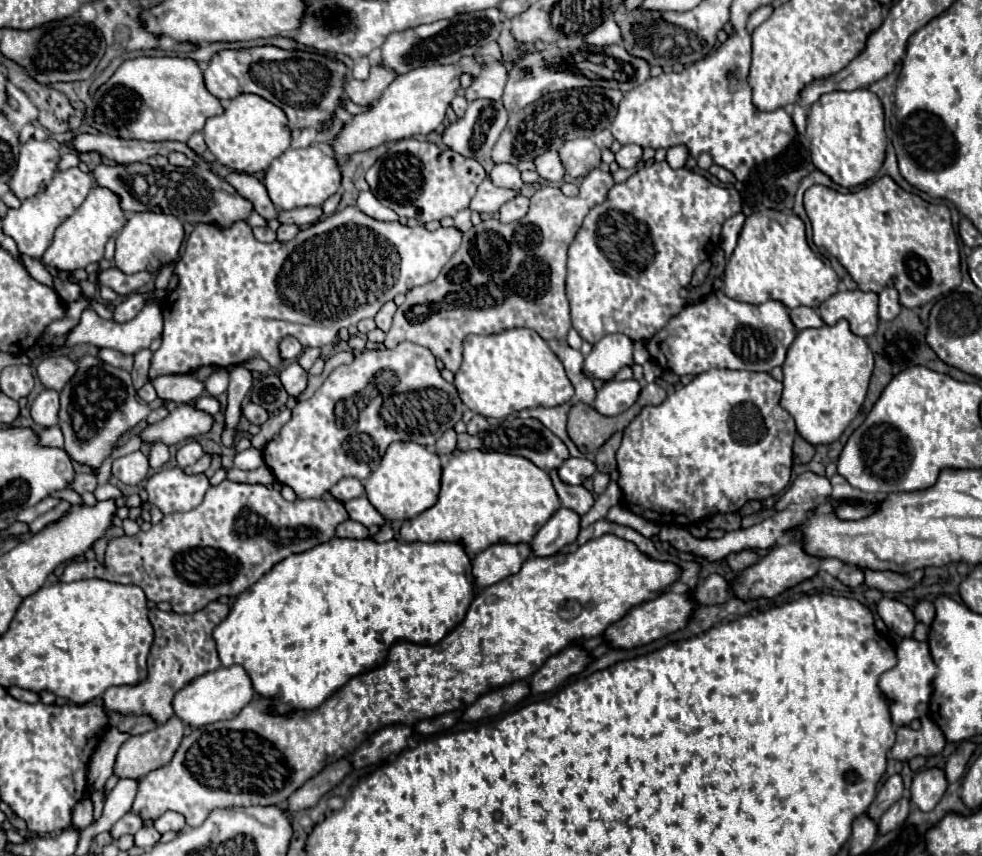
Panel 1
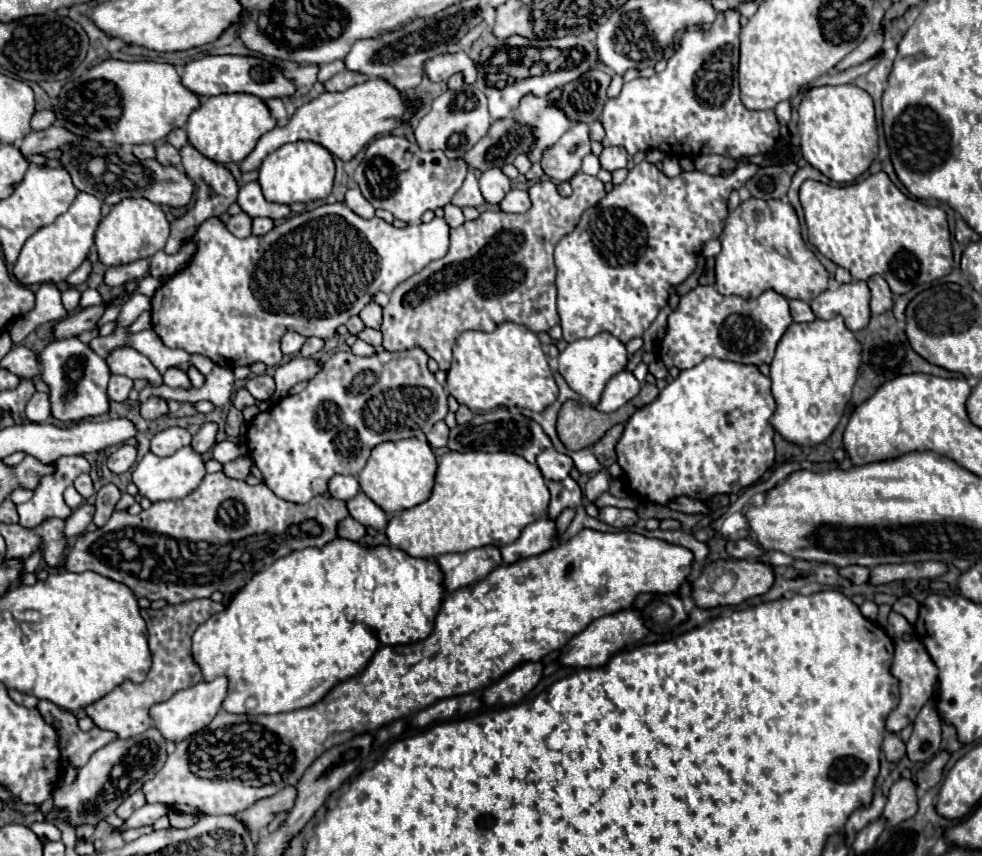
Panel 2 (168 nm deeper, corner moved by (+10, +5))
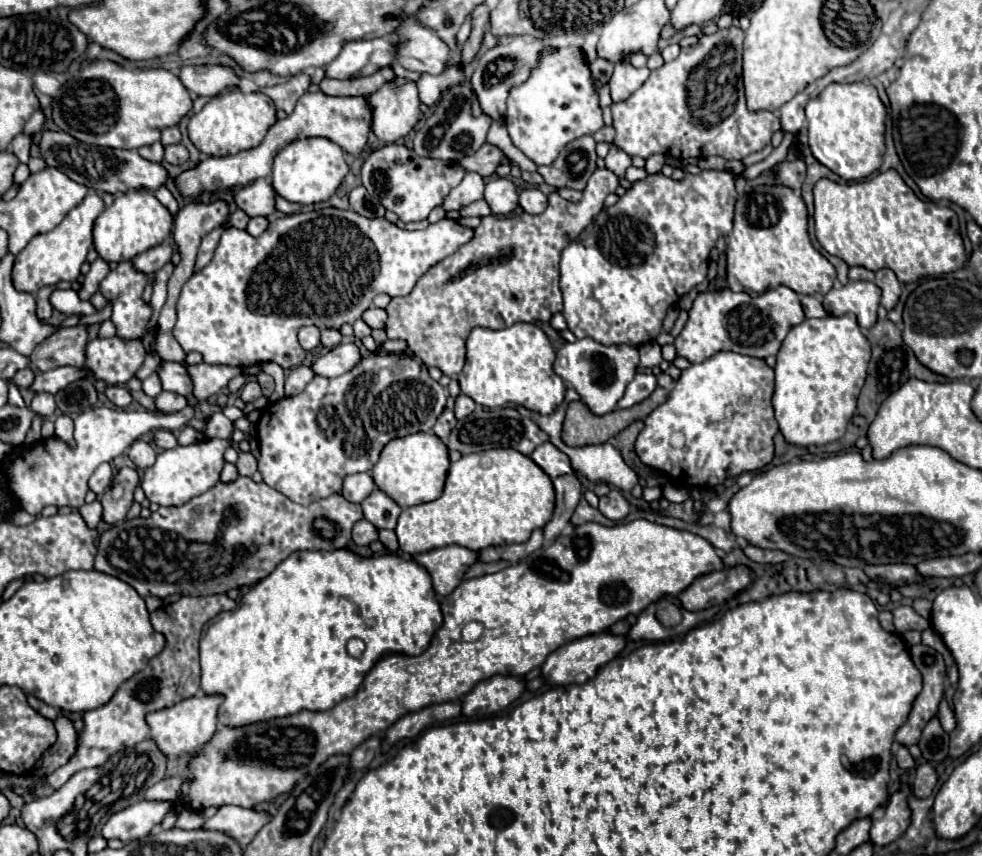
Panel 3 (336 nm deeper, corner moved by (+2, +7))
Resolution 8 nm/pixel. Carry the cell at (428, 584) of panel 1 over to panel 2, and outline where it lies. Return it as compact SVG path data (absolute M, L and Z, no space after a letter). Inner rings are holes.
M336 538L332 542L328 542L324 548L304 548L304 550L296 550L290 552L288 556L278 558L272 566L268 566L266 570L258 572L248 586L244 586L242 590L238 590L238 594L232 598L232 602L228 604L228 608L224 608L222 614L216 614L212 618L208 618L196 632L194 632L194 642L192 642L192 660L198 664L198 668L202 670L204 680L210 680L210 676L220 676L214 678L212 682L200 682L192 688L180 690L176 692L176 696L172 696L170 700L162 702L162 704L154 704L150 708L150 718L154 728L160 730L162 738L166 742L182 742L188 736L196 734L198 730L206 728L212 718L216 716L216 712L220 710L220 704L226 712L230 714L280 714L280 712L292 712L292 710L300 710L300 708L310 708L316 702L320 702L336 684L358 676L360 672L364 672L368 660L372 658L372 654L376 652L376 646L404 646L404 644L412 644L418 640L428 638L432 626L434 626L434 618L442 606L442 596L444 596L444 588L442 588L442 572L438 568L438 564L434 560L424 560L424 558L410 558L406 552L394 548L394 546L376 546L376 548L364 548L358 542L352 540L344 540L344 538ZM248 698L254 698L256 706L252 710L248 710L244 706L244 702Z

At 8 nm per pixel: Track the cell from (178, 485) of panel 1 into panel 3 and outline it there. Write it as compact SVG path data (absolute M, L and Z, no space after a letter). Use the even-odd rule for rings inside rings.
M200 440L188 446L176 446L172 450L164 450L156 456L156 462L148 466L142 474L140 486L150 502L158 506L182 506L190 498L204 494L218 480L224 466L224 450L228 448L228 440Z

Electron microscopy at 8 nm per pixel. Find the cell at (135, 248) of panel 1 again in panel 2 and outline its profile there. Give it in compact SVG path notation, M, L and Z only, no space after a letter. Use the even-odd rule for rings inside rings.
M128 198L120 204L114 204L112 210L100 220L94 234L94 246L104 266L120 266L140 258L152 258L158 250L164 248L168 234L170 224L158 204L152 204L144 198Z

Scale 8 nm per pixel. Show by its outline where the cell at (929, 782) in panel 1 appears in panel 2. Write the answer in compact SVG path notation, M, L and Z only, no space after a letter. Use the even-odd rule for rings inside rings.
M898 780L888 792L888 802L884 806L882 818L888 826L898 826L900 822L912 818L918 810L916 784L912 780Z

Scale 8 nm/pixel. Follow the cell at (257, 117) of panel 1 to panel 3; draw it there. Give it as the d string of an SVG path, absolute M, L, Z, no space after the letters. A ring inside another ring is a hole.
M230 90L222 96L214 96L198 114L190 118L188 136L202 154L228 156L258 146L264 140L264 134L270 130L272 122L276 122L276 108L266 94L246 94L242 90Z

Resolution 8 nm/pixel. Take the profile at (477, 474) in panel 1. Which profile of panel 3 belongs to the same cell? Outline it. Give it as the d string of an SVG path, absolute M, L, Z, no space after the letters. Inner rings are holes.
M496 448L452 462L442 496L404 508L398 518L396 536L400 550L410 556L448 544L482 550L488 546L526 542L534 528L542 528L550 520L552 512L554 486L548 474L520 452Z

